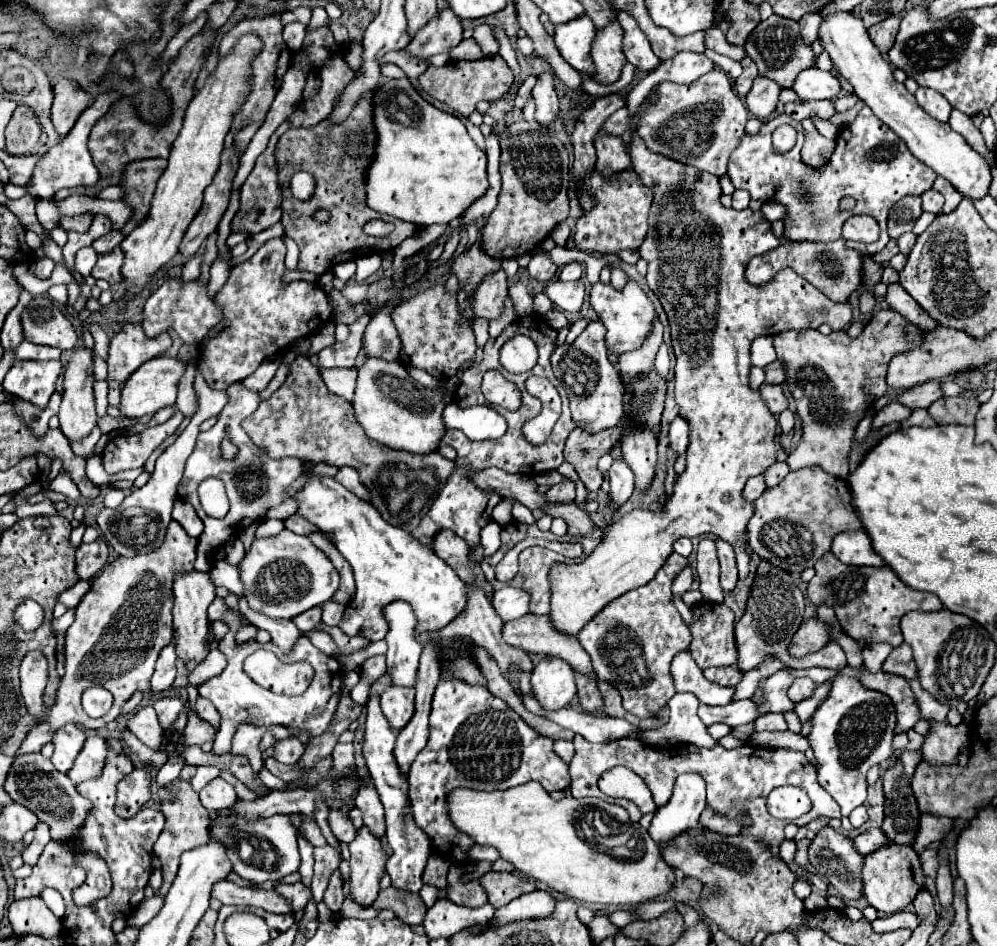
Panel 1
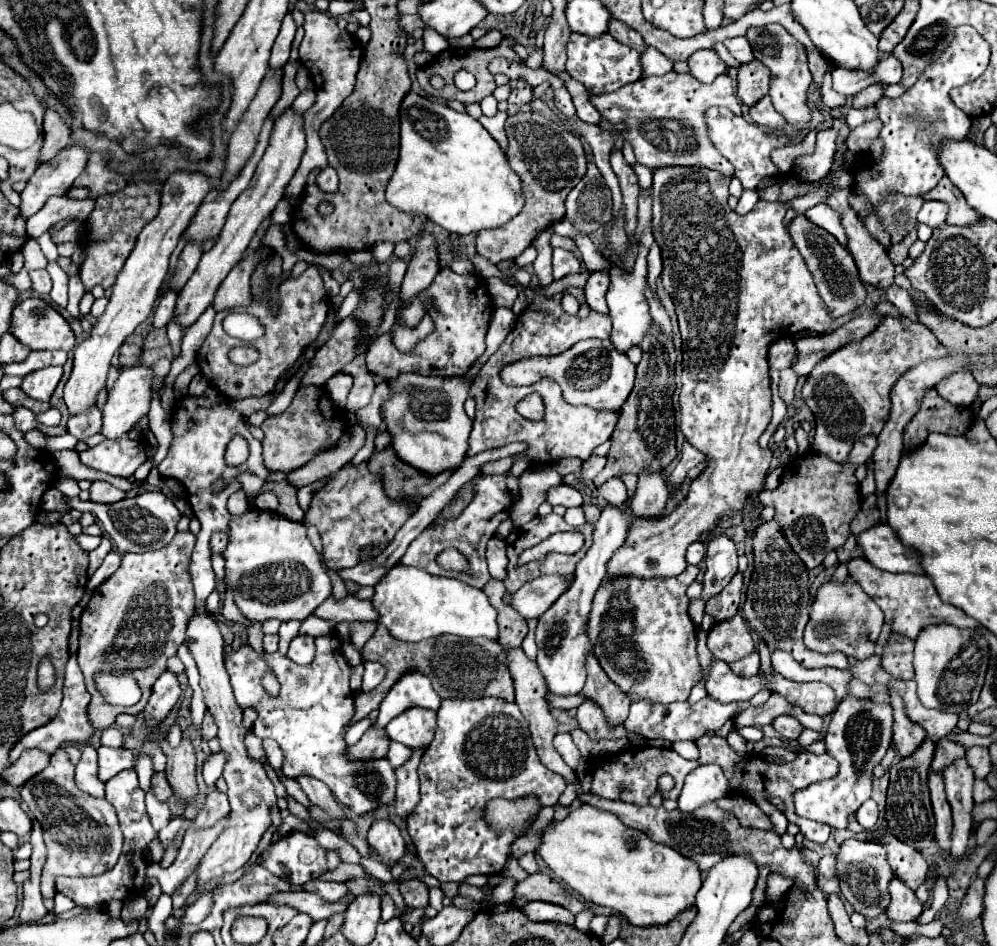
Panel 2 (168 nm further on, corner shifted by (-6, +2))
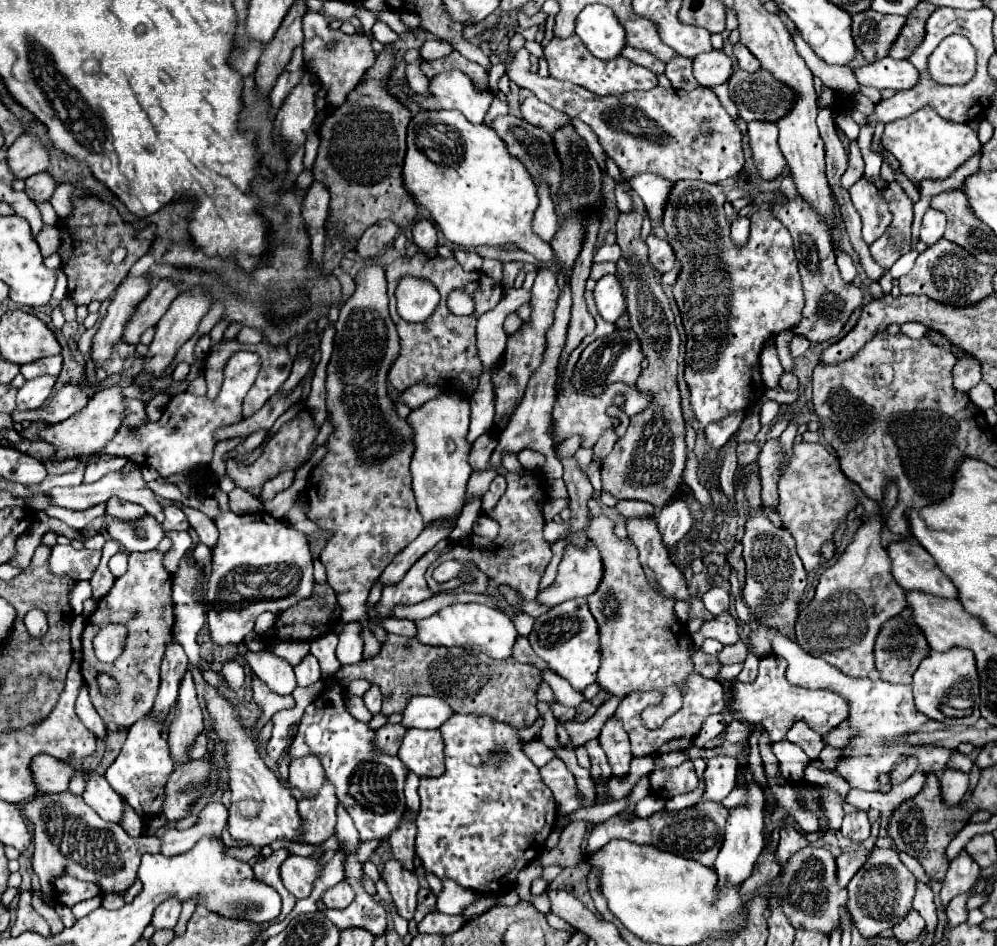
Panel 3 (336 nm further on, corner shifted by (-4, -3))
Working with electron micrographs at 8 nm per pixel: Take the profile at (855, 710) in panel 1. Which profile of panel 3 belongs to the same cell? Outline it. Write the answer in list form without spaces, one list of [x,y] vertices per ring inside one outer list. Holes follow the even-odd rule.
[[[856,811],[856,813],[844,815],[842,833],[846,837],[850,837],[852,841],[864,841],[864,839],[868,839],[870,837],[870,821],[868,821],[866,813],[864,811]]]

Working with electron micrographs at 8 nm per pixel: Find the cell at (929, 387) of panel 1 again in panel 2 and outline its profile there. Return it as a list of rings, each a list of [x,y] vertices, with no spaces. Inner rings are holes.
[[[960,370],[960,372],[944,378],[936,386],[936,392],[954,406],[970,406],[976,400],[978,386],[980,384],[974,380],[972,372]]]

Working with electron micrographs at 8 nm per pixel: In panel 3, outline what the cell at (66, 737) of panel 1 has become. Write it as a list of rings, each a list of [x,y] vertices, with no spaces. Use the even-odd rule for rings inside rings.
[[[92,773],[86,781],[86,791],[82,797],[86,805],[90,805],[104,821],[122,823],[122,815],[124,815],[122,797],[108,785],[104,777]]]

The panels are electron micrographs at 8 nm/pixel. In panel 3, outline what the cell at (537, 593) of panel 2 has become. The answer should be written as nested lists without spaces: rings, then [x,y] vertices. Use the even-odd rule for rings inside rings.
[[[588,541],[586,547],[568,543],[564,549],[564,557],[558,565],[556,581],[548,589],[540,591],[536,599],[554,607],[568,599],[588,597],[598,589],[602,577],[604,565],[598,547],[592,541]]]

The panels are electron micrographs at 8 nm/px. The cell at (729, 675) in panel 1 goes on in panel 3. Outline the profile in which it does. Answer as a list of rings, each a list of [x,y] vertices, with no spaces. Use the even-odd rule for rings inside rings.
[[[748,653],[748,657],[746,657],[746,661],[744,661],[744,669],[742,669],[742,673],[738,675],[738,681],[742,681],[742,683],[752,683],[754,679],[756,679],[756,675],[758,675],[758,657],[756,655],[752,655],[752,653]]]

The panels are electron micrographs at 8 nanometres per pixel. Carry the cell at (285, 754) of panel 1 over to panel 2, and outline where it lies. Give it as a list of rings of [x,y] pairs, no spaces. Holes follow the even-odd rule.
[[[264,740],[264,750],[266,750],[268,762],[270,762],[276,770],[280,770],[282,764],[284,764],[284,750],[278,746],[278,742],[276,742],[276,740]]]

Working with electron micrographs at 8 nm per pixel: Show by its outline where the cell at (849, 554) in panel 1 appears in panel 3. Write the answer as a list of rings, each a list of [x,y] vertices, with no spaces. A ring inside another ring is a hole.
[[[900,541],[888,547],[892,559],[892,575],[906,591],[922,591],[928,595],[958,599],[954,583],[938,569],[936,561],[918,541]]]

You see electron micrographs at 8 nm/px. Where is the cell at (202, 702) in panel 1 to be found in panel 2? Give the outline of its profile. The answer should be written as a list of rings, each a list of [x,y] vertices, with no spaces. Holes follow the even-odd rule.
[[[206,712],[204,722],[202,722],[202,738],[210,740],[210,738],[214,738],[214,736],[216,736],[216,732],[218,732],[218,726],[216,726],[216,722],[214,722],[212,714],[210,714],[210,712]]]

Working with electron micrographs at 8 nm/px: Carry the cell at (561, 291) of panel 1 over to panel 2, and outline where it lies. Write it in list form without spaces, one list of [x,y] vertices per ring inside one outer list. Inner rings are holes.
[[[592,272],[586,286],[582,288],[584,292],[584,302],[596,310],[596,312],[608,312],[608,306],[604,302],[604,294],[608,290],[608,274],[604,272]]]

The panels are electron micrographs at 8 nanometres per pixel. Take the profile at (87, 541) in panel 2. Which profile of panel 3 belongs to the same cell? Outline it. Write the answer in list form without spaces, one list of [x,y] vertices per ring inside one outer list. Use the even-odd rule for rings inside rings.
[[[56,545],[50,555],[52,575],[66,575],[72,581],[90,581],[100,563],[100,551],[74,549],[72,545]]]

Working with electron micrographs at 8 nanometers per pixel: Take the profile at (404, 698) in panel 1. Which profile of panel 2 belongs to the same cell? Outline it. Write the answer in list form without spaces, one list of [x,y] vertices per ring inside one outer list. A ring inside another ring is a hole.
[[[412,706],[390,720],[386,732],[392,740],[406,744],[408,748],[426,748],[432,742],[436,728],[436,712],[420,706]]]

